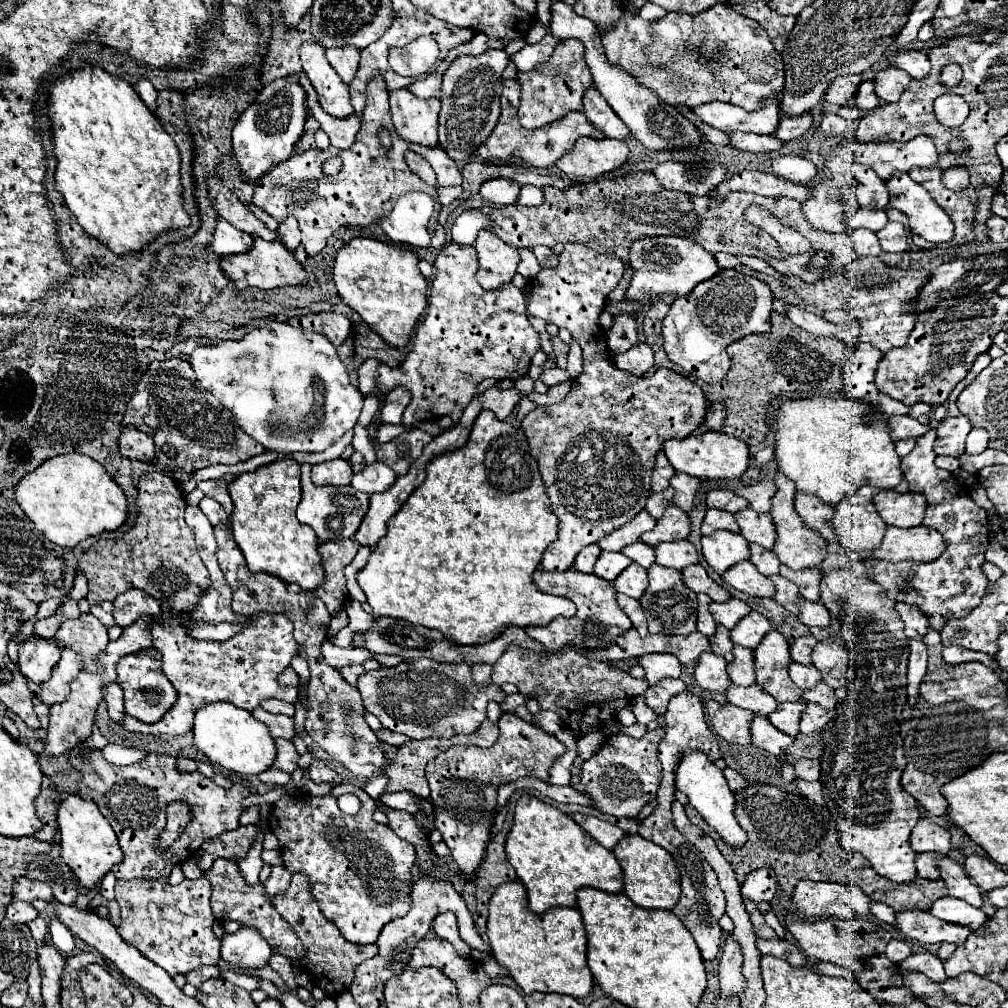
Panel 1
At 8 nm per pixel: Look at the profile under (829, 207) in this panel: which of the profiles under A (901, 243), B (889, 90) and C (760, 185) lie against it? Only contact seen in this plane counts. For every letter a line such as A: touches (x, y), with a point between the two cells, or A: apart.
A: apart
B: apart
C: touches (808, 195)

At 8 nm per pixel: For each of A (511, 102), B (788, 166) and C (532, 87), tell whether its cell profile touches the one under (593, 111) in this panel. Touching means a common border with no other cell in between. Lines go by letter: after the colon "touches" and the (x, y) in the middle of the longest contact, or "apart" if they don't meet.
A: touches (593, 124)
B: apart
C: touches (583, 96)

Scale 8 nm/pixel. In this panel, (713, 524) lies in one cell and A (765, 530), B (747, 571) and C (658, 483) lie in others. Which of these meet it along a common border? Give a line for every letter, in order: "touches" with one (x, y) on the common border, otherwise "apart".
A: touches (736, 522)
B: apart
C: apart

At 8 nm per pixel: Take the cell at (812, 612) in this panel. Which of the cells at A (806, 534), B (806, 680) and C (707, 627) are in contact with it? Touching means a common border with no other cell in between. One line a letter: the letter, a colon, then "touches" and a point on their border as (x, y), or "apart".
A: apart
B: apart
C: apart

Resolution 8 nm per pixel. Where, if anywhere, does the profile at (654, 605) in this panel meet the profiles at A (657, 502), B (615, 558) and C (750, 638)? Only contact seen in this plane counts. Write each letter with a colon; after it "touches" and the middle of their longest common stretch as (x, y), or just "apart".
A: apart
B: apart
C: apart

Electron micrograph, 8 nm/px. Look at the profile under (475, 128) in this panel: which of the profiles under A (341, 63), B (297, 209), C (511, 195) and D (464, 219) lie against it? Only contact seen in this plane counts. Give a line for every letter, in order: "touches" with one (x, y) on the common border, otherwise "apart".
A: apart
B: touches (447, 154)
C: apart
D: apart

